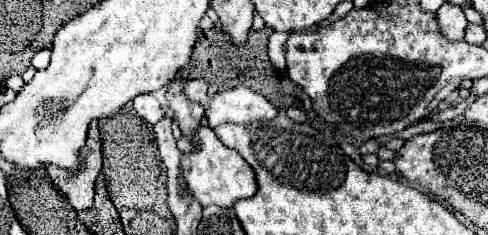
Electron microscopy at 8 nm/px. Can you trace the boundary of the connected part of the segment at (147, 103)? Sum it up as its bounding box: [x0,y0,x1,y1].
[134,94,166,124]

